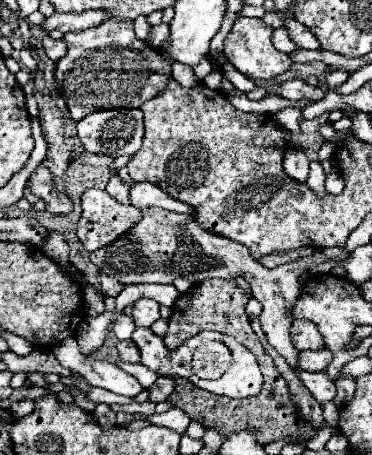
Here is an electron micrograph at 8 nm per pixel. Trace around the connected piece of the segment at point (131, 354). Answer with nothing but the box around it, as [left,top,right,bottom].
[117,340,141,364]

